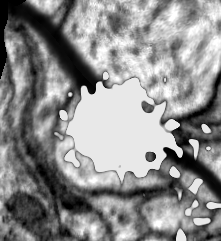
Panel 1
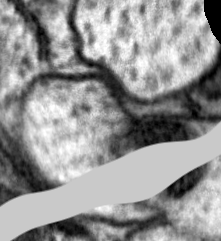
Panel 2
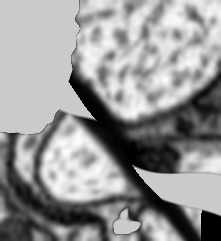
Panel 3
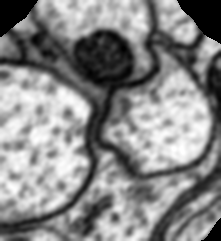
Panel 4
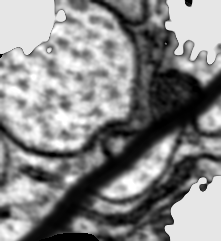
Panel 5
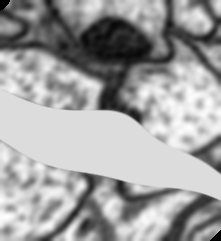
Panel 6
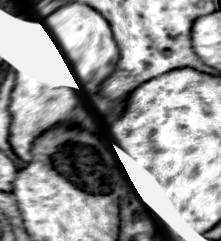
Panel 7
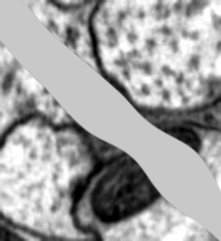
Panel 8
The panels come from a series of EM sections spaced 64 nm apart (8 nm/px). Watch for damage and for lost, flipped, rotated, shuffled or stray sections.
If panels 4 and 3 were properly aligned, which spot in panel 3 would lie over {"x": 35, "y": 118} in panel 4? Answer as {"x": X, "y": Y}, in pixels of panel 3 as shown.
{"x": 146, "y": 67}

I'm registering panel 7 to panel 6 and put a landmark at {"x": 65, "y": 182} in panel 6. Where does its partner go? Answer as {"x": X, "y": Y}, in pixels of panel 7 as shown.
{"x": 155, "y": 105}

